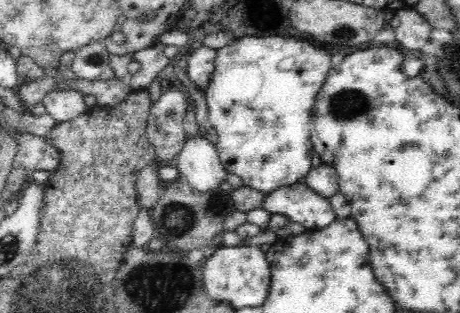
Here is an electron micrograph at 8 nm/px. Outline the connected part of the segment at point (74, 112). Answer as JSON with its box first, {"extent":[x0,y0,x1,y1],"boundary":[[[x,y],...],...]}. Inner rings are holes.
{"extent":[41,90,88,123],"boundary":[[[54,90],[41,98],[42,106],[46,109],[46,115],[57,123],[65,123],[78,118],[82,113],[88,112],[84,103],[84,95],[78,91]]]}

